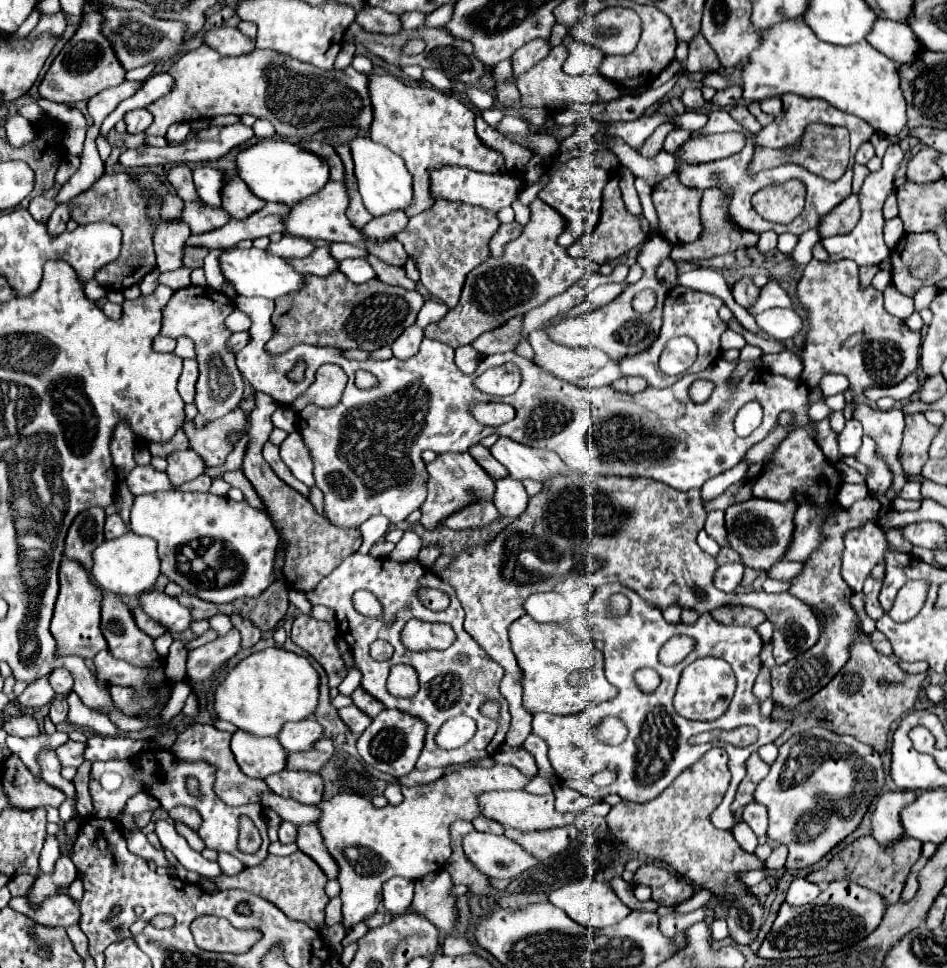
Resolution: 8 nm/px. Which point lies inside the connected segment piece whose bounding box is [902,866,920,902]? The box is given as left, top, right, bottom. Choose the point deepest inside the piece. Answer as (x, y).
(911, 886)

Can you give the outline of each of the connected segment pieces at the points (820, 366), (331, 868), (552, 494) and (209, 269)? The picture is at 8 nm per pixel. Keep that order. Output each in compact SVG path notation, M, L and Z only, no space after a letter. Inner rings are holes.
M813 258L804 270L796 298L808 310L808 338L802 348L806 386L818 386L826 372L844 374L850 382L848 396L854 400L870 386L898 384L908 374L918 370L920 362L920 332L912 332L900 318L888 314L882 306L882 292L872 286L860 290L858 266L852 260L836 264Z
M306 824L306 826L300 826L298 828L298 840L296 840L298 848L312 856L320 868L324 870L324 874L330 878L330 880L336 880L338 878L338 870L336 868L336 860L332 860L332 854L324 848L324 838L320 836L320 828L314 826L314 824Z
M554 476L544 482L544 490L530 498L526 512L514 520L508 528L504 528L498 538L494 538L488 546L482 548L470 548L456 556L456 560L450 564L450 568L440 576L442 580L450 582L456 588L456 594L462 602L462 608L466 612L464 630L490 654L504 670L506 676L500 684L500 692L506 696L510 704L512 724L506 734L506 744L510 746L522 746L526 736L532 732L530 722L532 714L524 710L522 706L522 684L518 682L518 664L512 656L510 640L508 640L508 626L524 616L524 598L536 592L550 592L564 586L564 582L570 582L574 586L580 586L584 580L592 586L602 586L608 582L620 582L622 586L634 590L640 594L642 600L648 604L664 610L670 604L678 604L680 608L696 610L698 614L714 612L720 606L750 606L758 608L766 614L766 618L774 624L774 652L776 652L776 664L786 664L788 660L796 658L798 654L812 648L820 636L818 618L814 616L812 608L792 596L790 592L782 594L768 594L764 590L760 592L748 592L748 594L724 594L714 586L714 572L718 568L716 558L702 552L702 548L696 542L698 532L704 526L706 510L700 500L700 490L688 490L680 492L674 488L668 488L662 482L654 482L648 478L620 478L620 476L608 476L600 478L600 488L592 490L586 486L580 476Z
M220 248L220 252L210 252L204 258L206 280L208 280L208 286L214 288L214 290L220 290L222 288L222 282L224 282L224 274L222 274L222 268L220 268L220 256L224 252L226 252L226 248Z

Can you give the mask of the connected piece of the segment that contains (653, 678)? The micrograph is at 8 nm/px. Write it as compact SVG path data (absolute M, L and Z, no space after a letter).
M650 668L637 670L634 674L634 679L639 688L646 693L653 692L661 682L657 672Z

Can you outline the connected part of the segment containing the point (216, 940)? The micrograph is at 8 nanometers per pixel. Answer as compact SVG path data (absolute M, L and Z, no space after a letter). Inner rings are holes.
M200 916L190 926L196 946L212 952L246 952L258 938L258 932L236 930L228 920L218 916Z

